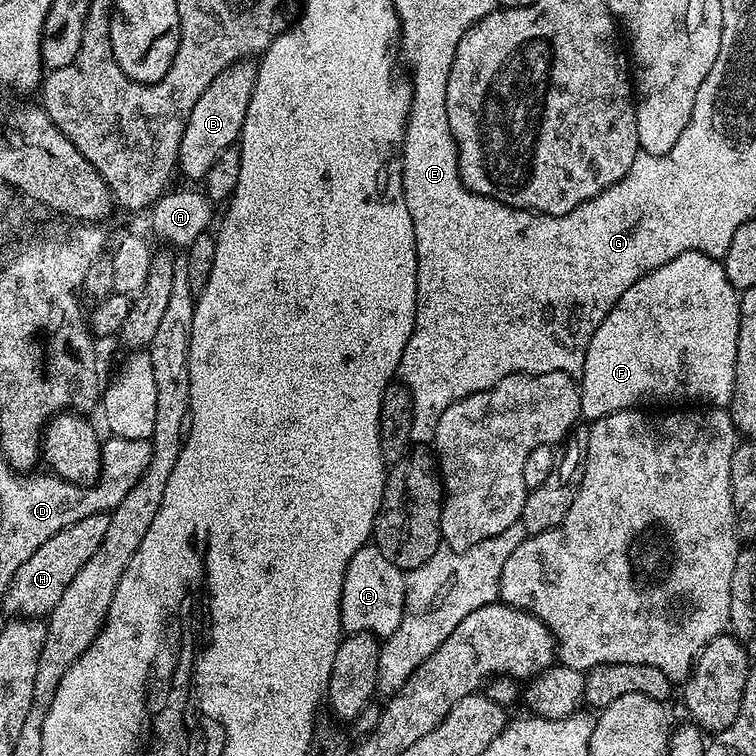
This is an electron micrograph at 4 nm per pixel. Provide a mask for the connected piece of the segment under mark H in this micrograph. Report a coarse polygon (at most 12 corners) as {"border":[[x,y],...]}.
{"border":[[90,514],[46,538],[2,604],[44,618],[102,546],[112,521]]}

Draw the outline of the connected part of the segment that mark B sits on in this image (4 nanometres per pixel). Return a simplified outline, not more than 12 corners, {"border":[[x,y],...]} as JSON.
{"border":[[255,59],[222,70],[194,102],[176,155],[203,181],[239,141]]}

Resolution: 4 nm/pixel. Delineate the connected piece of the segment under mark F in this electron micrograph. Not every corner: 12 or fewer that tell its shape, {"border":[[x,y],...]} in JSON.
{"border":[[712,256],[638,277],[578,377],[591,422],[728,408],[738,289]]}

